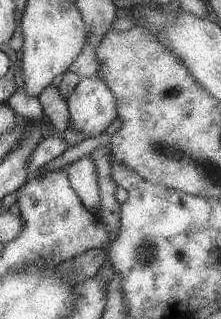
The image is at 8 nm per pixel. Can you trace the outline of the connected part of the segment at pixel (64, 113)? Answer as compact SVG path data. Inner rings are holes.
M52 83L48 84L42 90L42 93L39 93L38 101L43 107L43 113L48 117L55 130L64 134L73 129L67 101L61 96L56 86Z

